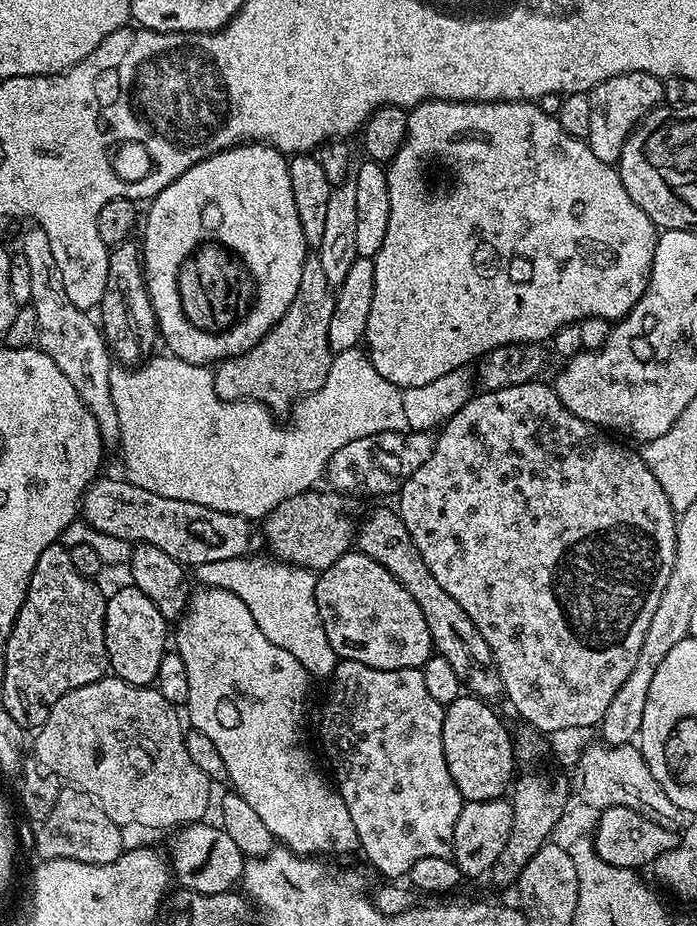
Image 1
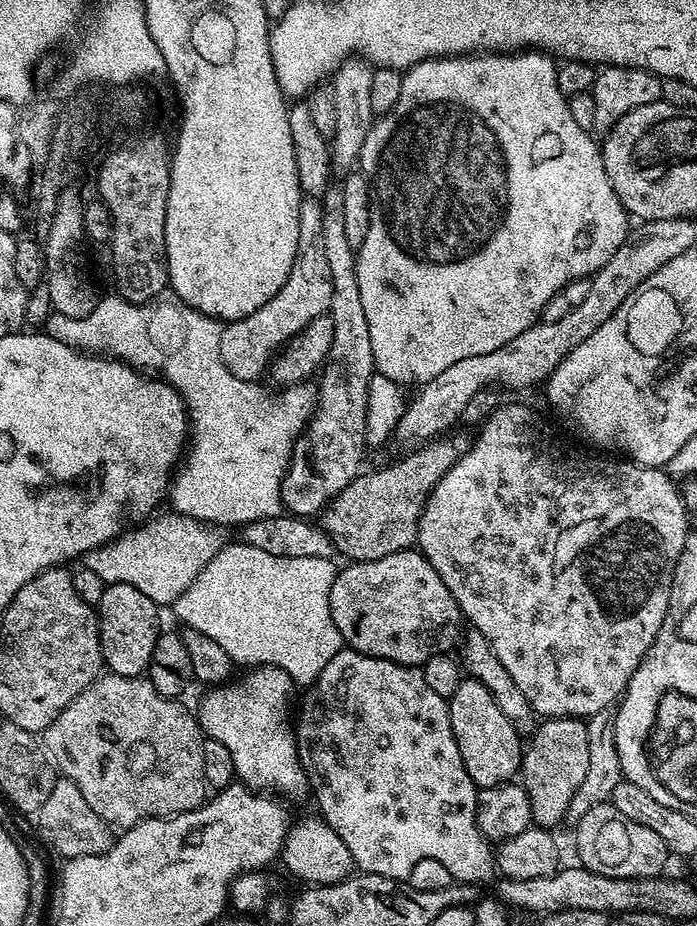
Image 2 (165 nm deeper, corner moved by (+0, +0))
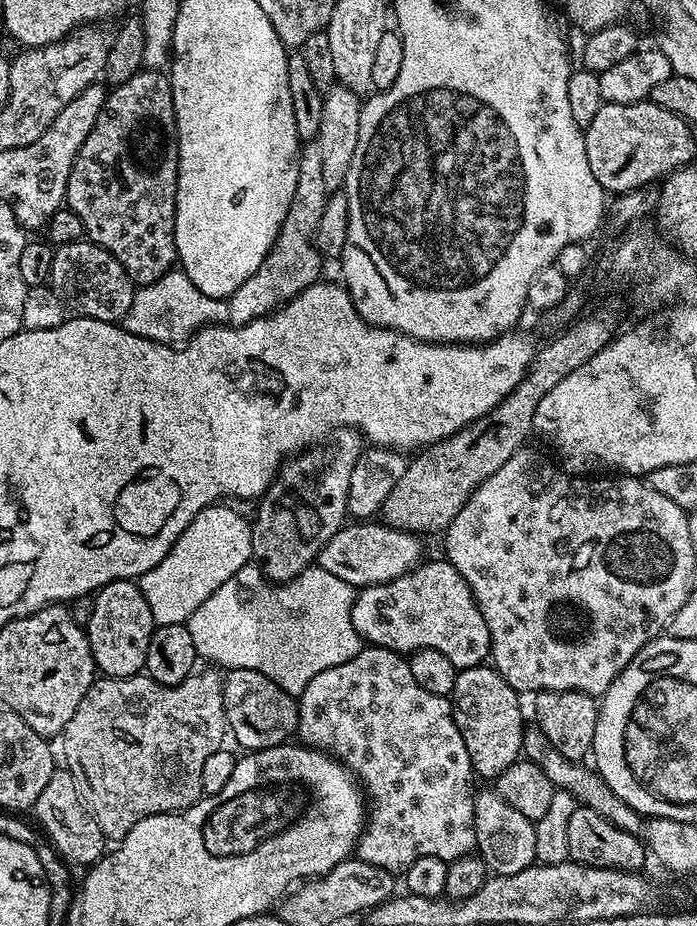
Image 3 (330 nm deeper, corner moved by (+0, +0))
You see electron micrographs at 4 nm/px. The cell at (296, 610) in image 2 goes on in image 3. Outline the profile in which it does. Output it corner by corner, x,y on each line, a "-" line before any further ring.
250,562
190,614
187,626
201,661
224,670
258,670
298,698
310,678
330,666
342,666
363,648
352,618
355,593
352,585
319,566
290,581
273,582

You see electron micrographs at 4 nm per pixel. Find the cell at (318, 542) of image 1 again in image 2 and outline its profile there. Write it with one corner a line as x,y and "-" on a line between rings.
444,434
439,438
433,438
419,446
413,447
409,456
404,456
401,460
396,460
393,464
388,464
385,468
380,468
377,472
361,471
360,475
350,482
341,492
319,513
318,524
323,528
324,533
330,538
333,549
337,553
341,552
348,562
358,560
377,560
386,558
386,554
394,554
411,549
416,544
416,531
420,525
420,515
424,509
428,496
432,493
432,488
438,484
442,474
454,466
458,458
470,446
469,437
452,436

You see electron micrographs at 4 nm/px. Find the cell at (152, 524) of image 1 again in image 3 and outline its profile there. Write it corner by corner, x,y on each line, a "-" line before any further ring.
348,522
322,546
318,564
356,590
369,588
390,582
421,563
425,553
420,540
417,533
391,528
383,522

